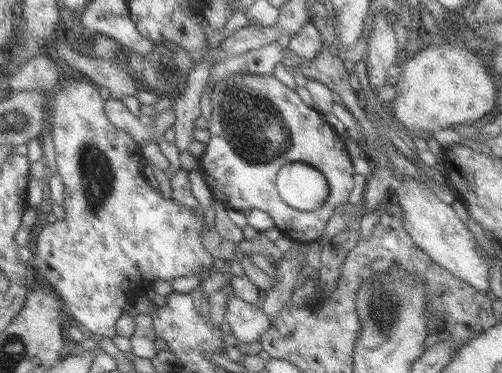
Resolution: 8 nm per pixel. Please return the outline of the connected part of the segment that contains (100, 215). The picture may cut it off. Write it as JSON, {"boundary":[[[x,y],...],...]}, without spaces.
{"boundary":[[[73,73],[70,76],[64,76],[63,79],[60,81],[60,84],[54,89],[53,93],[49,94],[48,97],[48,109],[49,114],[51,114],[51,125],[49,128],[51,128],[51,136],[52,136],[52,143],[54,147],[54,159],[55,159],[55,167],[56,167],[56,173],[59,174],[59,177],[61,177],[62,185],[65,188],[64,192],[62,193],[63,197],[63,209],[64,216],[60,220],[56,220],[53,225],[46,225],[46,227],[43,230],[40,230],[39,233],[37,233],[37,237],[35,237],[35,241],[32,241],[33,247],[35,249],[33,250],[33,258],[32,258],[32,265],[35,266],[35,269],[37,269],[38,277],[41,277],[49,283],[49,285],[54,289],[54,292],[59,296],[59,299],[61,300],[61,303],[63,303],[63,312],[67,316],[67,320],[78,327],[85,327],[89,333],[103,336],[106,338],[112,338],[116,335],[115,331],[115,322],[116,319],[122,314],[121,309],[127,305],[127,295],[129,293],[139,293],[143,287],[145,287],[145,283],[147,281],[153,281],[154,279],[160,279],[161,281],[171,281],[172,279],[177,279],[178,277],[185,277],[189,275],[197,275],[197,274],[207,274],[212,270],[212,260],[213,258],[210,256],[210,253],[202,246],[202,243],[200,242],[200,237],[198,234],[198,231],[203,227],[203,221],[208,216],[208,210],[205,208],[202,208],[205,213],[199,212],[196,217],[193,216],[193,211],[197,209],[198,207],[194,207],[194,209],[187,209],[186,207],[181,207],[176,201],[173,201],[172,199],[164,199],[161,194],[158,192],[158,190],[152,189],[150,186],[147,186],[147,183],[145,182],[145,178],[141,172],[142,166],[144,164],[142,155],[140,154],[140,148],[139,145],[137,145],[133,140],[131,140],[131,137],[127,135],[127,133],[123,133],[123,131],[119,131],[119,129],[115,129],[109,121],[107,121],[104,113],[103,113],[103,104],[104,100],[100,97],[99,91],[95,85],[93,85],[87,78],[77,75],[77,73]]]}

